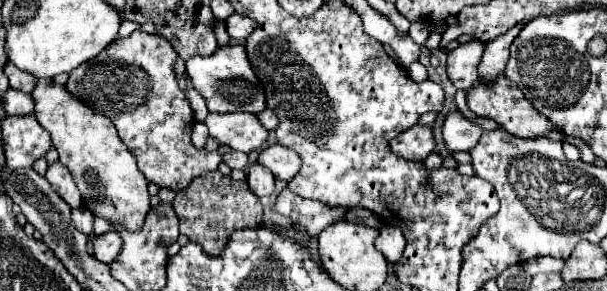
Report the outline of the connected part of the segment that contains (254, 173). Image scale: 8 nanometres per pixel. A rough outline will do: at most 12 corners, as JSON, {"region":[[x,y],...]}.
{"region":[[263,167],[247,171],[249,189],[257,197],[269,197],[275,189],[275,177]]}

